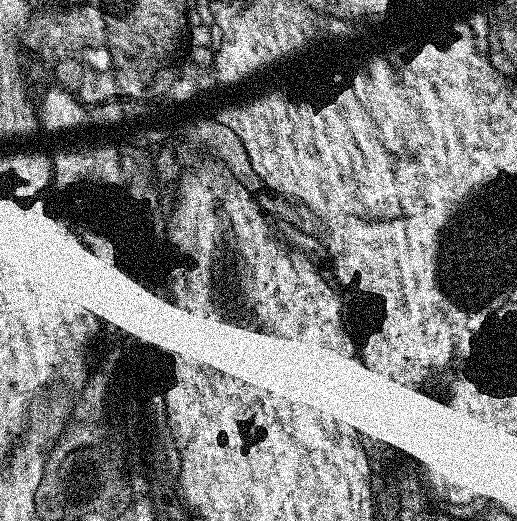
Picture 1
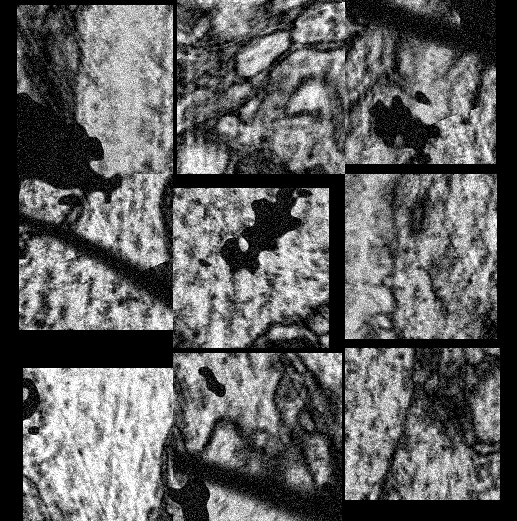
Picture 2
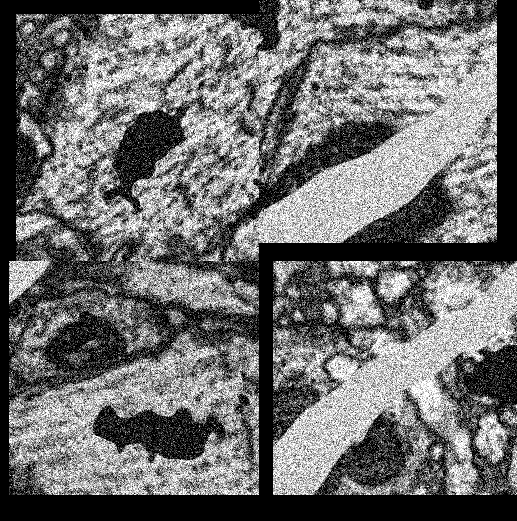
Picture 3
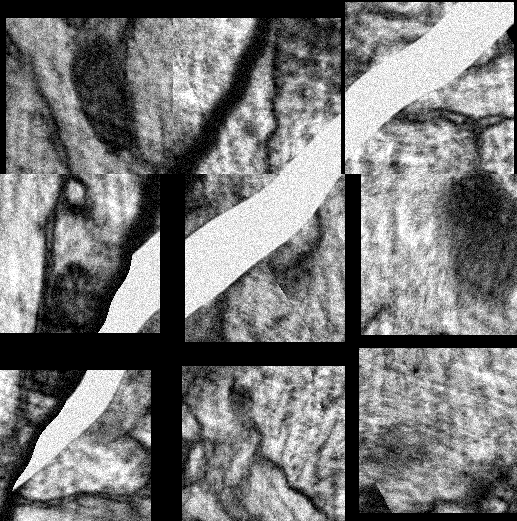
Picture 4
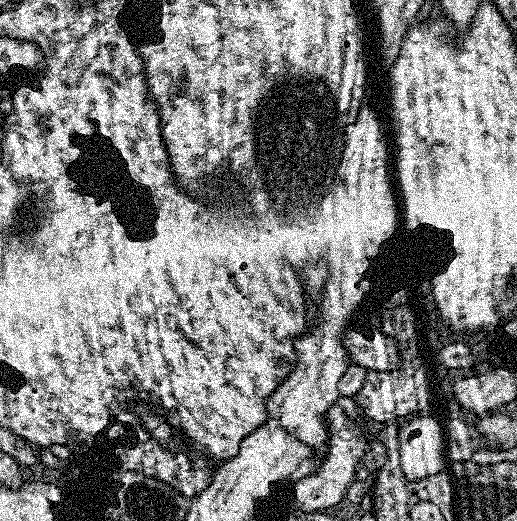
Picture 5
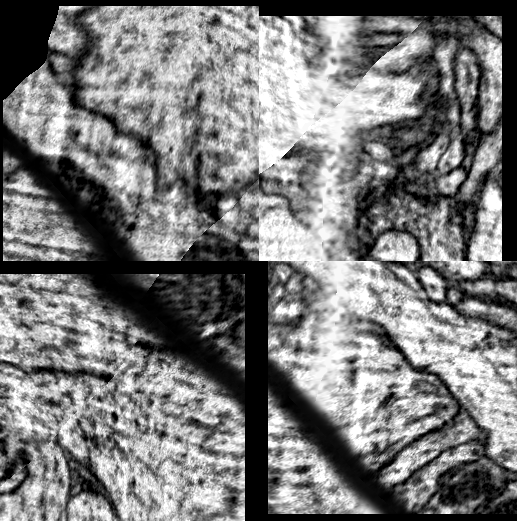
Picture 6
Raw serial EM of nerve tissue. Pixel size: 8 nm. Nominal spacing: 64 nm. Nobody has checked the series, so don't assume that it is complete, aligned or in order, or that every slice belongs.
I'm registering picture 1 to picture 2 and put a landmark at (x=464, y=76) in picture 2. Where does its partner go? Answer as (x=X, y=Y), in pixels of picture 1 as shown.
(x=236, y=164)

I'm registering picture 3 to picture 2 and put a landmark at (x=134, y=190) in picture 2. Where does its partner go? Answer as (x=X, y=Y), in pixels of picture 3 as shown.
(x=289, y=22)

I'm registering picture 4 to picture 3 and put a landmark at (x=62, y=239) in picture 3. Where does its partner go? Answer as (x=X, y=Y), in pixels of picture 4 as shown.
(x=281, y=497)

